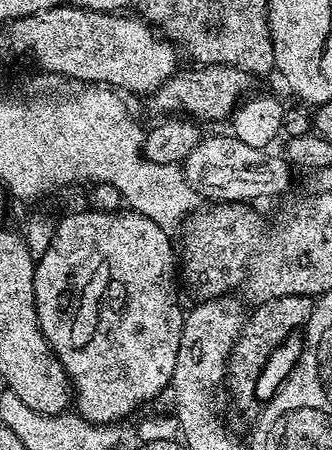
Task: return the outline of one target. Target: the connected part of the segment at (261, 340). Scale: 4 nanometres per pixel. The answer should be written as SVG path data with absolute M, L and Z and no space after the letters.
M281 295L281 299L269 299L265 303L254 306L246 314L243 330L240 331L235 346L227 360L226 388L229 390L229 397L235 400L239 409L256 408L255 405L255 384L267 365L267 360L275 353L275 348L290 335L294 329L302 330L307 320L313 315L315 301L305 295Z

